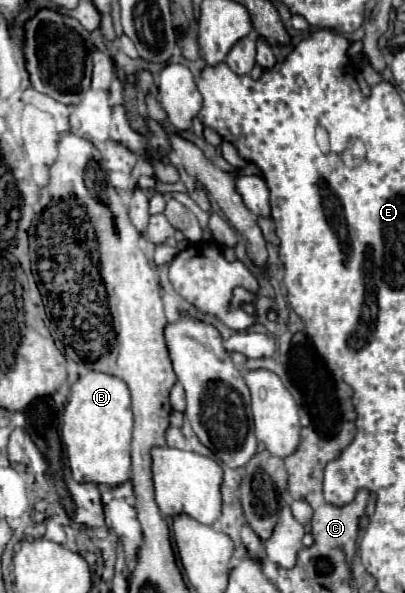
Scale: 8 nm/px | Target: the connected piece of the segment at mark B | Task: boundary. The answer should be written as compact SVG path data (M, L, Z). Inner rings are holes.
M87 372L73 388L62 413L61 436L75 482L119 486L131 474L131 396L125 382L101 372Z

